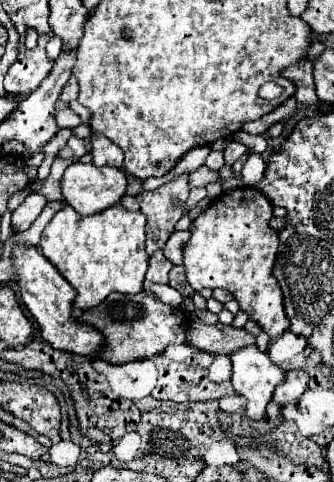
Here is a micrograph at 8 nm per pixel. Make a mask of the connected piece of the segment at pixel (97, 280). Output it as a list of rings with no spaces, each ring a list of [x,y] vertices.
[[[70,205],[60,209],[46,225],[40,241],[42,255],[52,261],[60,275],[78,291],[74,307],[90,309],[102,303],[110,293],[138,293],[148,269],[144,251],[146,217],[128,211],[122,205],[108,207],[96,215],[80,215]]]

